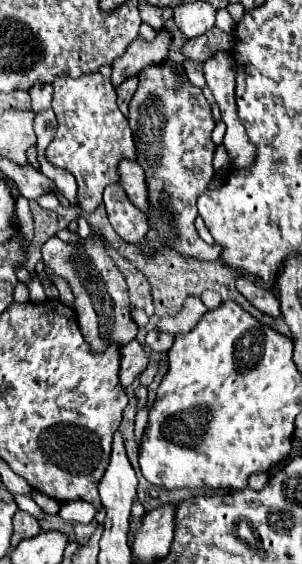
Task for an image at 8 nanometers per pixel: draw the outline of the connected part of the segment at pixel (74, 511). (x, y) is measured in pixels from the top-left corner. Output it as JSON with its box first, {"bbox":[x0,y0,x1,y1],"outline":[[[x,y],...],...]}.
{"bbox":[60,500,96,524],"outline":[[[74,500],[74,502],[68,502],[68,504],[62,504],[60,508],[60,516],[66,520],[66,522],[80,522],[80,524],[90,524],[96,516],[96,508],[88,502],[82,502],[82,500]]]}

